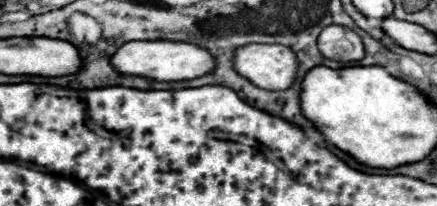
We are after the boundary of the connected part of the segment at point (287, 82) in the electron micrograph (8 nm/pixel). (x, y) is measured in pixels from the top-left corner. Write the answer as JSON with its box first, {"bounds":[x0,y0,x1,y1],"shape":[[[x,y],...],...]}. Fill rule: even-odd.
{"bounds":[234,45,300,91],"shape":[[[244,45],[234,55],[236,71],[256,87],[282,91],[296,81],[300,61],[286,45]]]}

